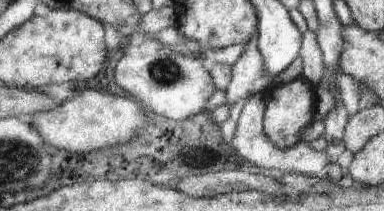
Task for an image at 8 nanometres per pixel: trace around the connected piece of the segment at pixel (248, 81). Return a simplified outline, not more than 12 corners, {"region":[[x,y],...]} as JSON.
{"region":[[256,30],[232,65],[229,105],[271,85],[263,76]]}

